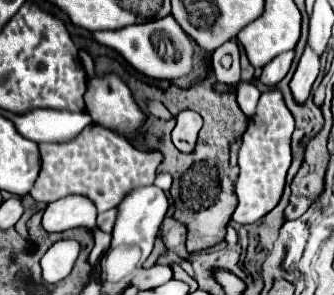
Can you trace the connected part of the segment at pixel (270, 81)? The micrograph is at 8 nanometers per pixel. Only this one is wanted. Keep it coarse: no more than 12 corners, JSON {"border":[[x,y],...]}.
{"border":[[294,51],[280,53],[262,71],[260,81],[276,87],[288,73]]}

